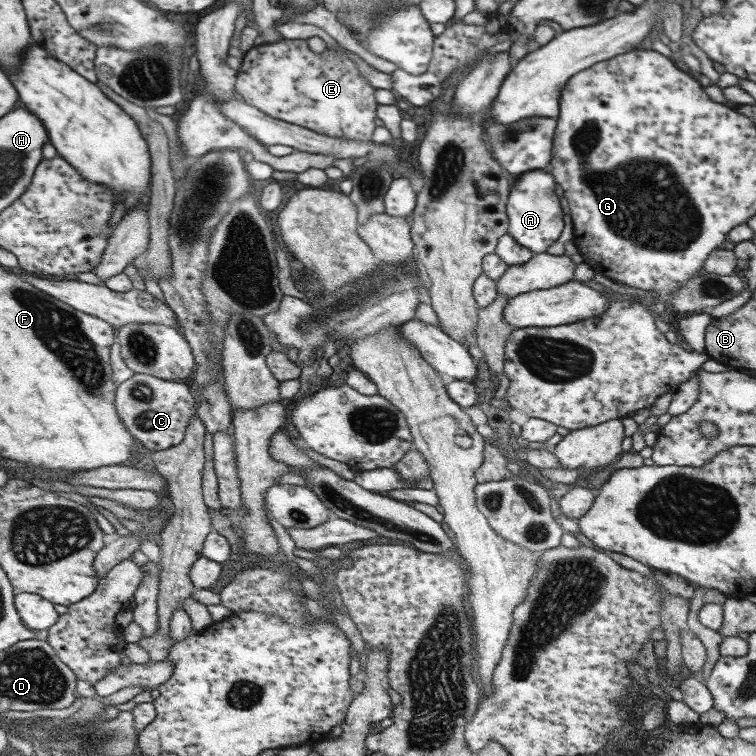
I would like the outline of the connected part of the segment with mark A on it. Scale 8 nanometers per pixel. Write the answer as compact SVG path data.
M544 169L527 171L517 176L514 189L510 192L507 204L507 217L510 220L510 228L507 234L515 240L516 244L527 248L532 254L546 252L547 248L559 238L563 220L557 196L553 194L555 180Z

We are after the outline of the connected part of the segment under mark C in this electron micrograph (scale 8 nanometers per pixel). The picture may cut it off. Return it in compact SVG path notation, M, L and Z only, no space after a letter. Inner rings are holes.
M134 373L119 385L117 404L119 416L133 436L154 452L181 444L186 438L187 430L190 430L191 419L195 418L192 386L145 373Z

